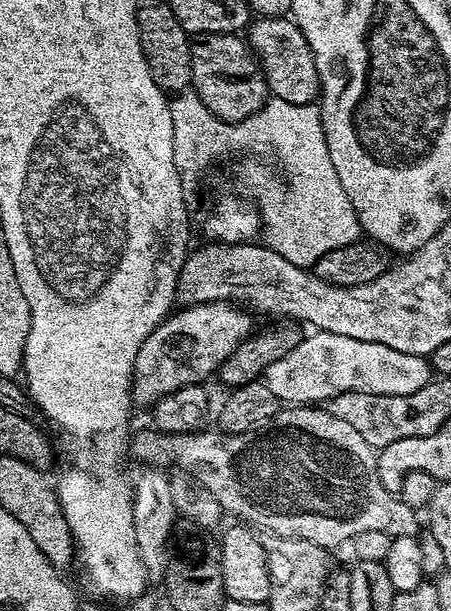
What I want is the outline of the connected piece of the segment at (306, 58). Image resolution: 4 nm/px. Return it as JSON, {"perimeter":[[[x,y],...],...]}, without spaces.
{"perimeter":[[[258,16],[248,26],[247,40],[249,48],[261,62],[265,82],[272,96],[287,99],[287,103],[296,105],[312,105],[318,100],[321,84],[313,62],[313,52],[307,39],[303,39],[303,31],[299,31],[292,19],[288,16]]]}

